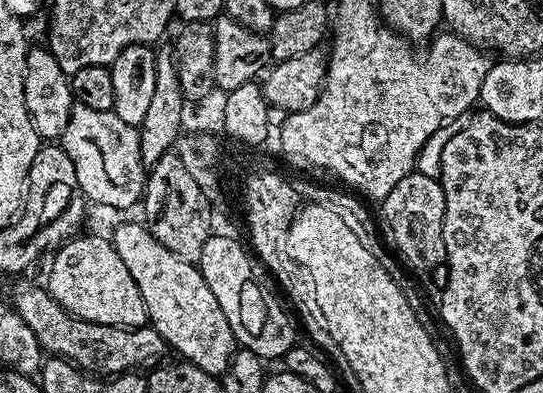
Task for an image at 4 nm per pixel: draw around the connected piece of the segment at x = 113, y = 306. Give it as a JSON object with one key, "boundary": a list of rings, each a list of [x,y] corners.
{"boundary":[[[83,234],[68,239],[50,256],[51,272],[45,280],[47,290],[66,311],[90,323],[114,327],[148,326],[141,289],[137,289],[137,281],[133,281],[129,269],[125,269],[125,261],[117,257],[114,242],[99,235]]]}

